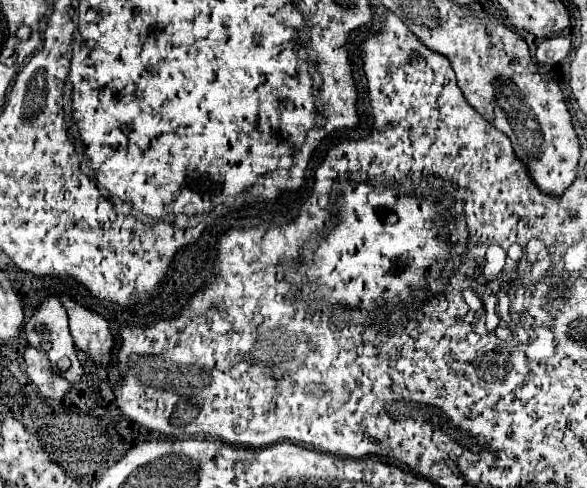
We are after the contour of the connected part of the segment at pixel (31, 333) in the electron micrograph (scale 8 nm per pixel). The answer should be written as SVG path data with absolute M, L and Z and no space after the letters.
M48 296L32 318L24 324L24 336L30 346L44 352L52 366L60 358L70 360L70 368L62 374L70 384L78 384L84 376L84 368L76 356L76 346L68 330L68 314L58 296Z

